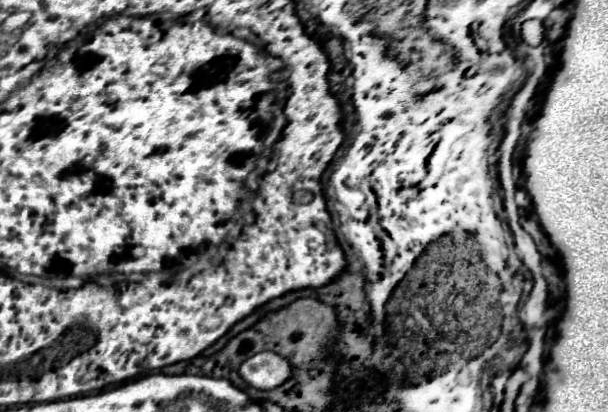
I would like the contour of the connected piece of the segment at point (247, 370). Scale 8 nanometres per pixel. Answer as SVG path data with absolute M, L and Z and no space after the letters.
M260 352L244 360L238 368L240 378L256 390L272 390L292 376L290 364L276 352Z

